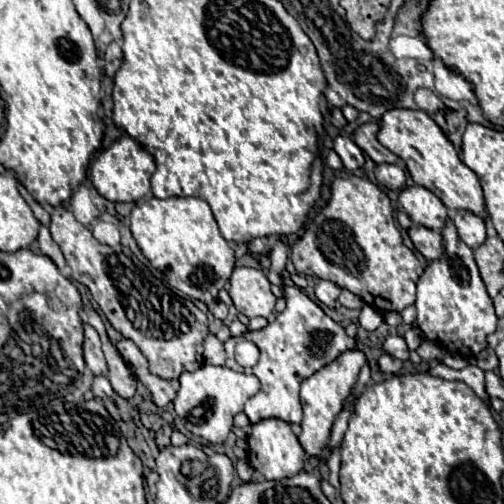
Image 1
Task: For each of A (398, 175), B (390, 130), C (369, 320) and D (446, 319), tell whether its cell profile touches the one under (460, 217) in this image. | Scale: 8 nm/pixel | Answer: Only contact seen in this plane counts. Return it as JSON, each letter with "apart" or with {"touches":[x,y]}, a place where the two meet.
{"A":"apart","B":{"touches":[470,212]},"C":"apart","D":{"touches":[458,235]}}

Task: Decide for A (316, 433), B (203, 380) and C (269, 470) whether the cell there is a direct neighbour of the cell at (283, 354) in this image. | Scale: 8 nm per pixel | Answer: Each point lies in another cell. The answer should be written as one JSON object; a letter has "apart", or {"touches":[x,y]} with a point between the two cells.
{"A":{"touches":[312,374]},"B":{"touches":[246,373]},"C":{"touches":[272,417]}}

